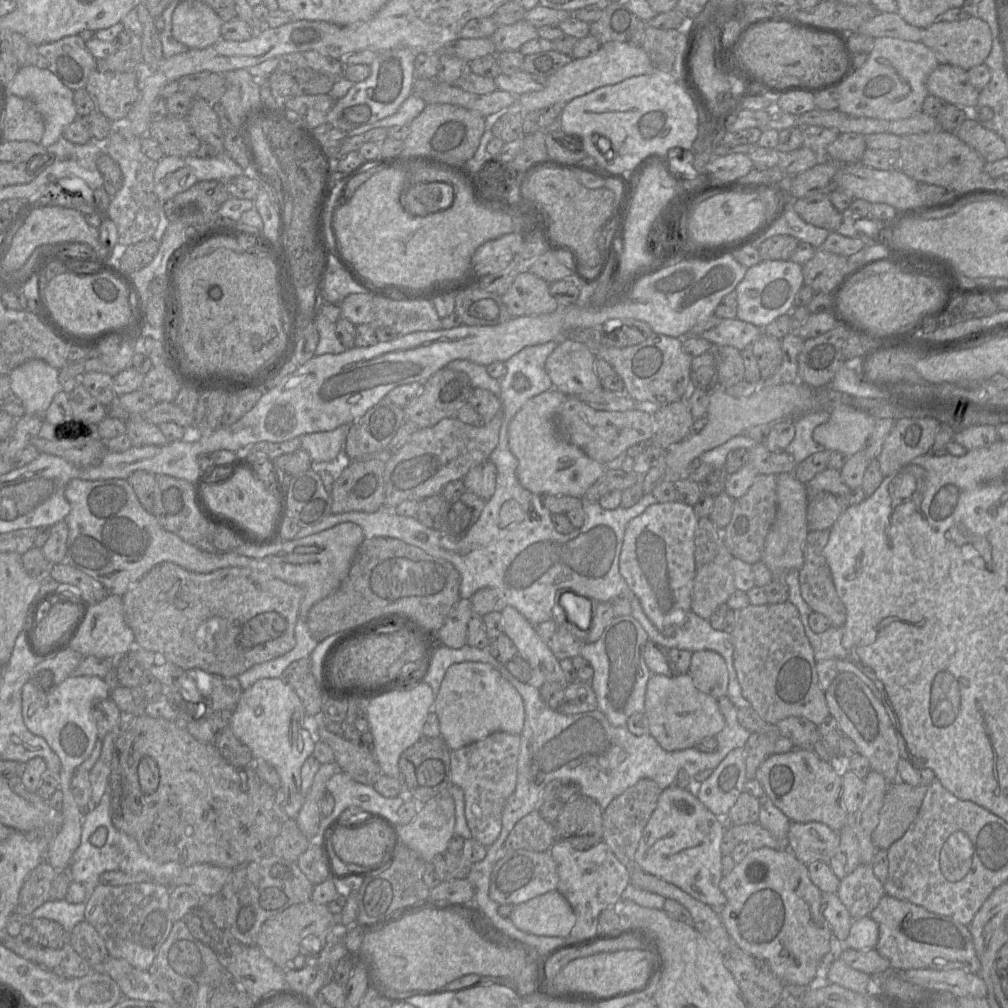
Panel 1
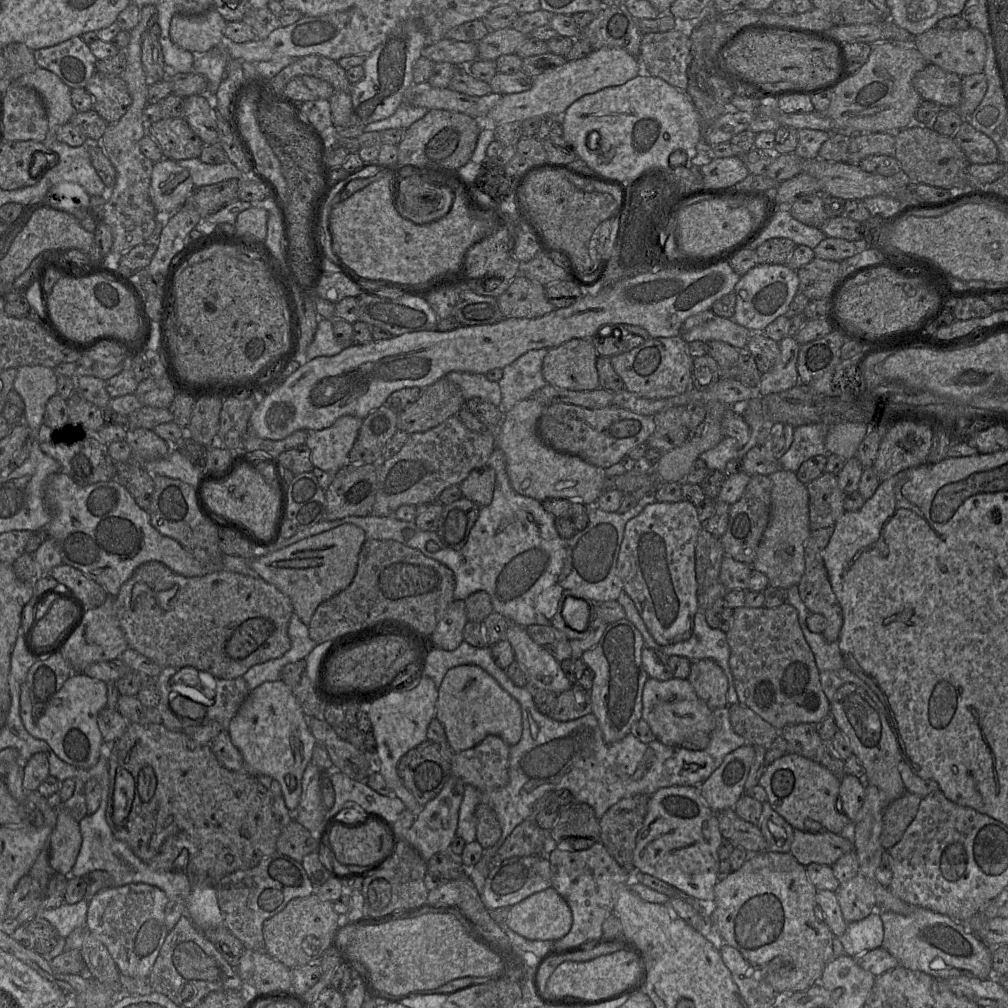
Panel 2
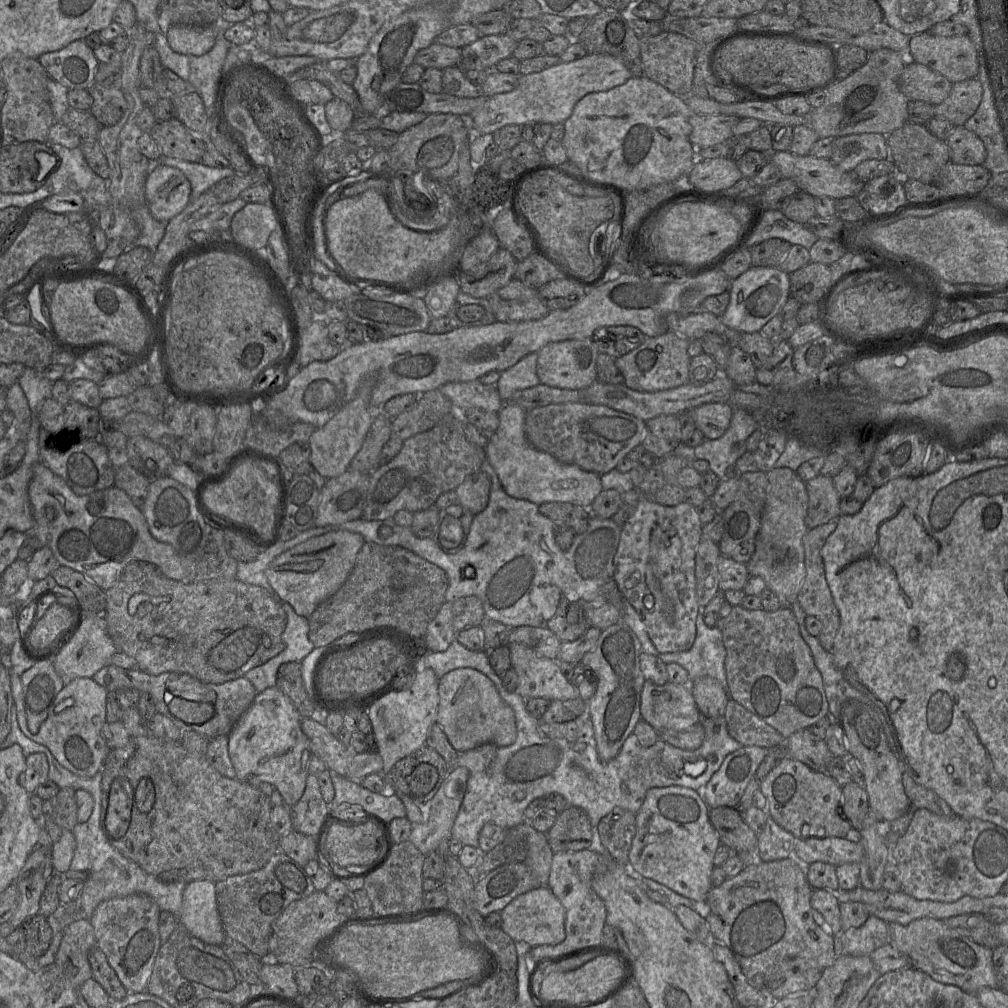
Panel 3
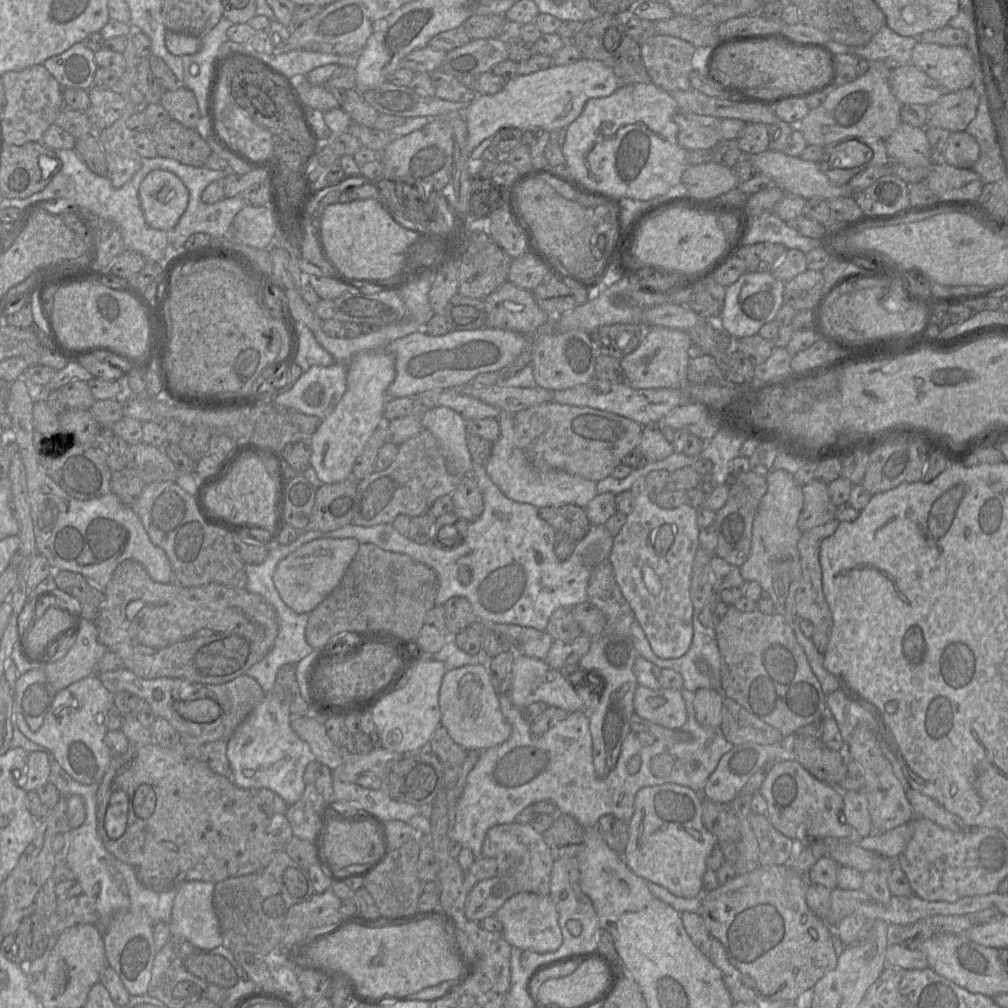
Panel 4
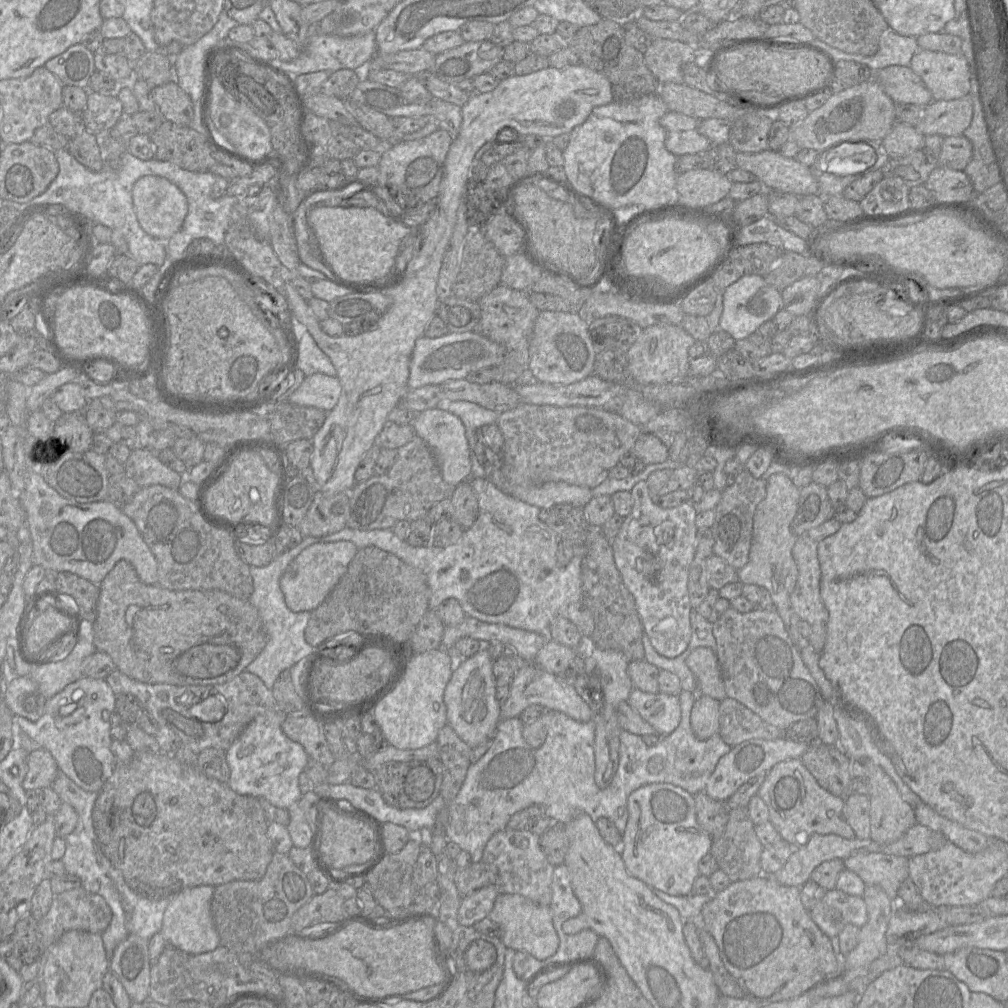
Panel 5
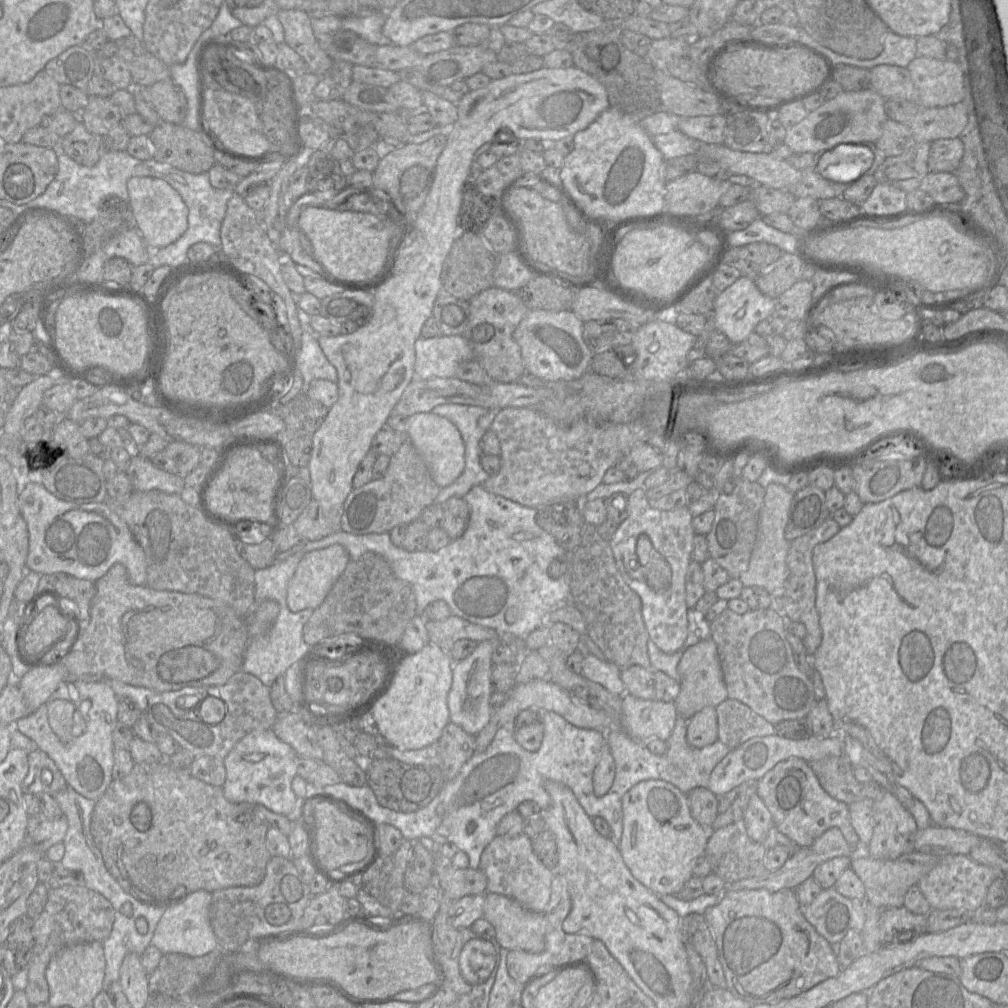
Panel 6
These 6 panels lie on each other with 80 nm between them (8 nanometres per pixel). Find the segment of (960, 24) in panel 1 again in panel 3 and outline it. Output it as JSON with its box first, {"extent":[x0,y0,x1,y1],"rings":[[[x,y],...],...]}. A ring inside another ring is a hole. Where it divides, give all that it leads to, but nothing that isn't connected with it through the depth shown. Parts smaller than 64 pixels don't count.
{"extent":[906,34,977,84],"rings":[[[916,34],[909,39],[906,57],[941,74],[952,84],[977,78],[977,53],[968,35]]]}

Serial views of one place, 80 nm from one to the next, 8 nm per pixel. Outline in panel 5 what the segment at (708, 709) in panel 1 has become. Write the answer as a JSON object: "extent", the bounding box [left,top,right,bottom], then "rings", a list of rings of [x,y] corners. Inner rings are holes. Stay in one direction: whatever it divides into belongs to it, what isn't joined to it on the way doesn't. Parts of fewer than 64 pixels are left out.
{"extent":[627,688,681,737],"rings":[[[633,688],[627,703],[660,737],[671,734],[680,724],[681,706],[677,695],[661,692],[652,694]]]}

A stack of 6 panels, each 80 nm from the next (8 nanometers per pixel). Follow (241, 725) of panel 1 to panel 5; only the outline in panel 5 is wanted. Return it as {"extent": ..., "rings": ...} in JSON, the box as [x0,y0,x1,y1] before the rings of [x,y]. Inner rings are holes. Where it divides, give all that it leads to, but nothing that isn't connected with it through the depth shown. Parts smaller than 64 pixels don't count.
{"extent":[226,709,309,809],"rings":[[[268,709],[250,722],[226,750],[230,769],[228,786],[236,793],[265,798],[272,805],[289,809],[302,796],[299,776],[304,771],[309,756],[303,746],[282,731],[284,714],[278,709]]]}

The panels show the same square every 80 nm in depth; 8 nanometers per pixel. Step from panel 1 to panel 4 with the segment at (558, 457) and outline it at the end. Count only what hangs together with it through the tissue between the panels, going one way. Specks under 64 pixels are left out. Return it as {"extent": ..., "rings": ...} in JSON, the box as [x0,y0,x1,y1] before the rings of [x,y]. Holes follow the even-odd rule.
{"extent":[485,411,597,508],"rings":[[[500,411],[497,417],[500,434],[499,438],[492,444],[491,455],[485,465],[491,481],[508,499],[519,503],[529,503],[537,508],[566,504],[585,508],[597,495],[596,482],[569,474],[563,470],[538,470],[535,468],[516,445],[514,414]]]}

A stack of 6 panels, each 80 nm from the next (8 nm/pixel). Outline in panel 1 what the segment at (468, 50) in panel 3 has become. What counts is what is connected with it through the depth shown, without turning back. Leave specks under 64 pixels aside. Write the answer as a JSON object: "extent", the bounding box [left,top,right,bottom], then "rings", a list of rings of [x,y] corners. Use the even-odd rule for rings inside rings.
{"extent":[491,20,539,53],"rings":[[[526,20],[515,24],[498,26],[491,39],[495,45],[496,53],[504,51],[519,51],[527,41],[539,37],[538,29]]]}

